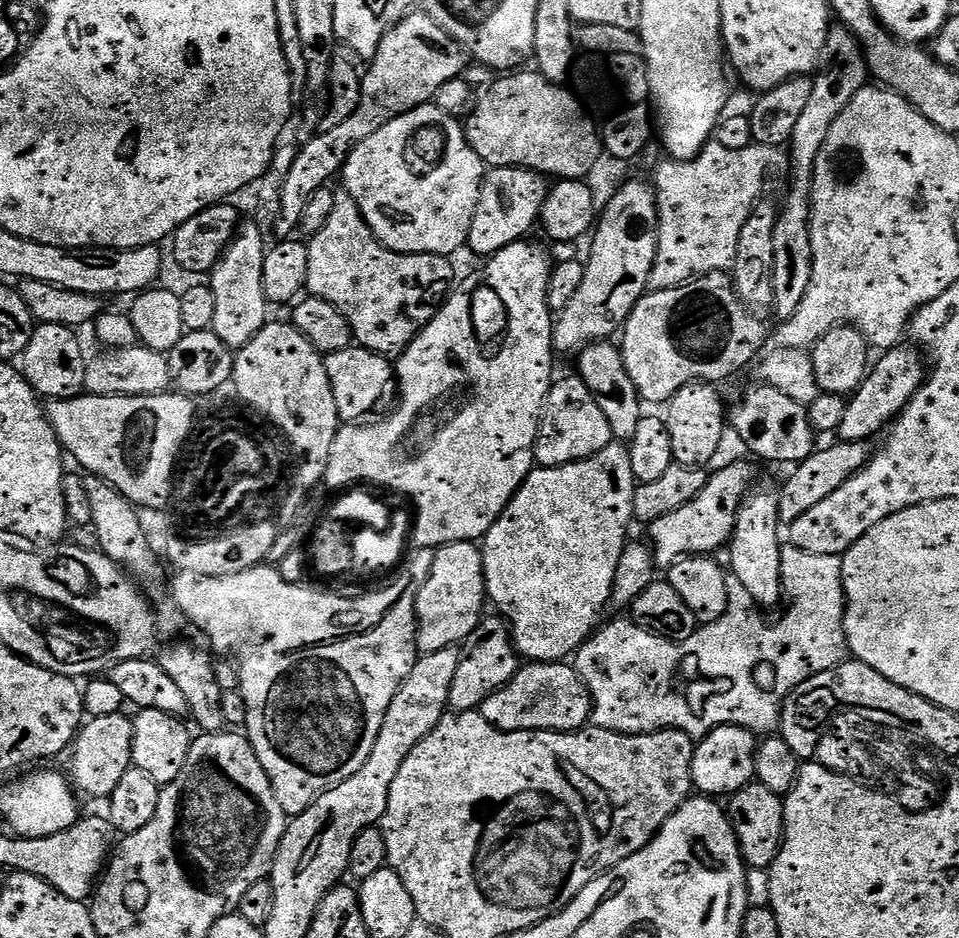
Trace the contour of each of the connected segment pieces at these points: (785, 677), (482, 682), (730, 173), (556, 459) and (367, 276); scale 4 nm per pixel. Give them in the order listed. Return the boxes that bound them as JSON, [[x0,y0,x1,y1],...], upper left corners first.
[[574,546,849,738],[448,614,522,712],[649,142,765,292],[535,378,613,468],[307,190,457,358]]

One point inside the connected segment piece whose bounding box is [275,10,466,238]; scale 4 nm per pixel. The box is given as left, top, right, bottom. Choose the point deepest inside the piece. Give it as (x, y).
(416, 57)

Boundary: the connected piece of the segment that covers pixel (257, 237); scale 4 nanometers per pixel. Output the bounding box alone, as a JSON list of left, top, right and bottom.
[210,219,270,350]

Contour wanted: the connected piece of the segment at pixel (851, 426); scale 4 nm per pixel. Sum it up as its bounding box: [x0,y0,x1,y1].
[836,342,926,442]

